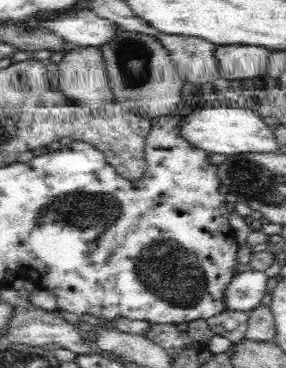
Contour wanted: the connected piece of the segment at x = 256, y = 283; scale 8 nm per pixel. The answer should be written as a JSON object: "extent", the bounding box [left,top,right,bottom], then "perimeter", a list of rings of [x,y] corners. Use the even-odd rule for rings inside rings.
{"extent":[224,270,268,312],"perimeter":[[[247,270],[239,272],[227,285],[224,295],[224,309],[227,311],[250,312],[261,303],[263,296],[268,293],[268,276],[263,271]]]}

